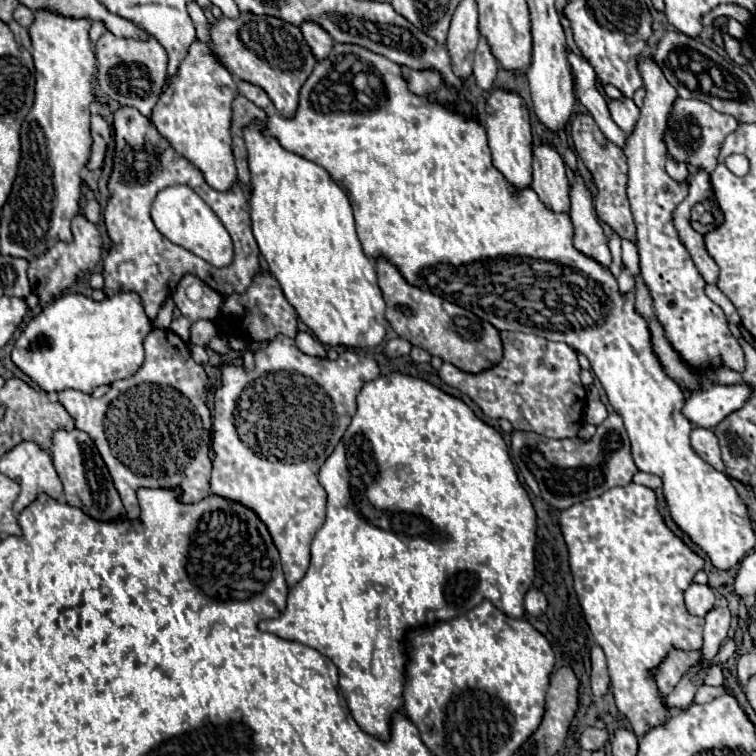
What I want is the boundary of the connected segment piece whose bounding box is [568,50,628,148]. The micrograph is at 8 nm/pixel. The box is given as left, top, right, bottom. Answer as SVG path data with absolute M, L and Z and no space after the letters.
M568 50L568 64L572 68L572 76L576 82L576 90L578 90L578 98L580 102L588 108L588 112L592 114L592 118L596 120L596 124L600 126L602 134L614 142L618 148L626 146L628 136L618 128L618 124L612 120L610 110L608 110L608 102L606 98L598 92L596 88L596 74L594 68L578 54L574 54L572 50Z

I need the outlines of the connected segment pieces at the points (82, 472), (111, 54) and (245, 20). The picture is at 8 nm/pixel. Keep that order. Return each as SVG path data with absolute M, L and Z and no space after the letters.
M76 428L72 432L64 432L64 430L54 432L50 452L52 452L54 468L64 484L64 500L70 506L80 508L84 514L88 514L98 522L112 522L112 520L126 518L126 510L112 484L108 468L104 466L100 454L96 452L96 446L92 444L92 438L86 432L80 432Z
M104 32L100 36L100 40L96 42L96 56L98 56L98 82L100 88L106 96L110 96L112 100L116 100L122 106L134 106L140 114L144 114L146 118L152 116L152 108L162 92L162 86L166 82L166 66L168 66L168 56L166 50L160 46L160 42L156 38L148 38L146 42L142 40L132 40L132 38L116 38L110 32Z
M240 14L234 20L222 16L210 24L210 50L234 76L260 86L282 116L294 116L298 92L316 66L312 50L302 38L300 28L274 16Z

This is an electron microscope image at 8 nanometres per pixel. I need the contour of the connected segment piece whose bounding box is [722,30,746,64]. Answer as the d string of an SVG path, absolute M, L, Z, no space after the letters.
M722 30L722 36L724 36L724 44L726 44L726 52L728 56L736 62L736 64L746 64L746 56L742 54L742 46L736 38L732 38L726 30Z

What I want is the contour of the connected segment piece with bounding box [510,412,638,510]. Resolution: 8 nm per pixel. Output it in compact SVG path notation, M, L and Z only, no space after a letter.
M616 412L608 414L608 418L596 428L596 434L590 440L554 440L536 432L514 430L510 452L528 488L556 510L566 510L576 502L602 496L614 486L624 486L632 482L632 476L638 472L630 454L622 418Z

